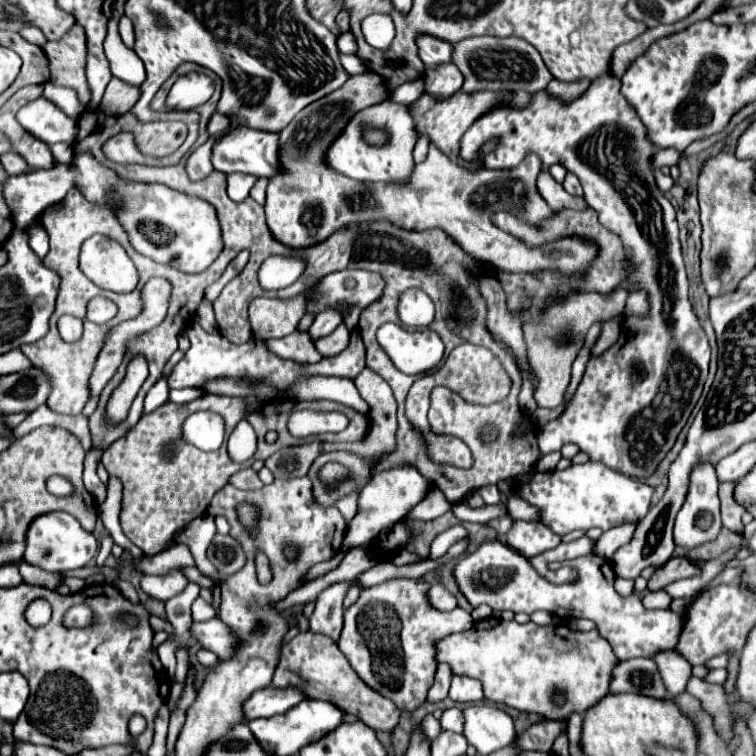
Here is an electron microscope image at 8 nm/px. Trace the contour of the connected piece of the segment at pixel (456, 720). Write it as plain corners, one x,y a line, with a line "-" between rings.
452,707
452,709
444,711
442,717
440,717
440,723
442,723
442,729
454,731
454,733
462,733
462,709
460,707

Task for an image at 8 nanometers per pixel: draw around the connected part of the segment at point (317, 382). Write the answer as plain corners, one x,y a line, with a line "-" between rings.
312,377
312,379
298,379
294,385
294,397
300,401
312,401
312,399
330,399
336,403
342,403
346,407
352,407
354,411
368,417
368,403
360,397
354,381
348,379
348,383
340,377

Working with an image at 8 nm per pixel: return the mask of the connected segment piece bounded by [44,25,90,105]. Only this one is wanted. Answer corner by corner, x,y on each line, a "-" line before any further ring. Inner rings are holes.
74,25
68,35
60,41
50,41
44,45
44,51
50,59
50,83
70,87
78,93
82,105
90,101
90,89
86,85
84,67
86,67
86,33

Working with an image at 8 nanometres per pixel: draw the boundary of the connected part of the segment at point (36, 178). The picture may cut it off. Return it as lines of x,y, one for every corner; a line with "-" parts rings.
90,151
74,153
72,163
68,165
56,163
52,169
30,171
6,181
4,197
16,219
16,227
26,229
32,225
44,207
62,201
72,187
80,189
90,203
110,205
118,223
124,227
130,245
144,257
168,263
182,273
202,273
222,253
222,229
216,209
210,203
160,183
126,181
118,177
114,169
102,165

